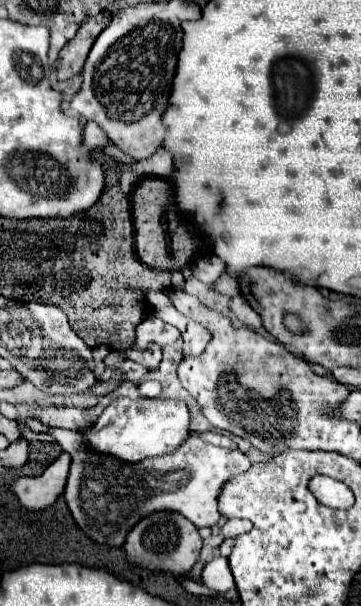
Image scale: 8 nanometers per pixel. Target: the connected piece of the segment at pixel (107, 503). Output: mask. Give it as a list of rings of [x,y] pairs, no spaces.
[[[51,428],[55,442],[71,454],[71,470],[65,486],[67,506],[77,526],[95,542],[107,546],[121,546],[129,530],[143,518],[155,512],[179,512],[197,528],[215,526],[221,518],[217,510],[217,496],[221,486],[235,474],[245,472],[251,462],[241,450],[227,450],[201,440],[193,434],[175,452],[145,458],[141,462],[121,462],[91,450],[83,442],[83,432]]]

